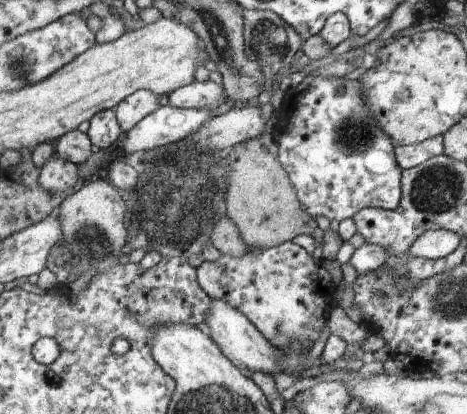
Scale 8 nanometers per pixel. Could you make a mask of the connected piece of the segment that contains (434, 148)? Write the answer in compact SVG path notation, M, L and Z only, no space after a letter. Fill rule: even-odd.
M437 135L414 145L394 145L394 158L402 171L413 168L428 158L443 153L444 149L442 135Z

